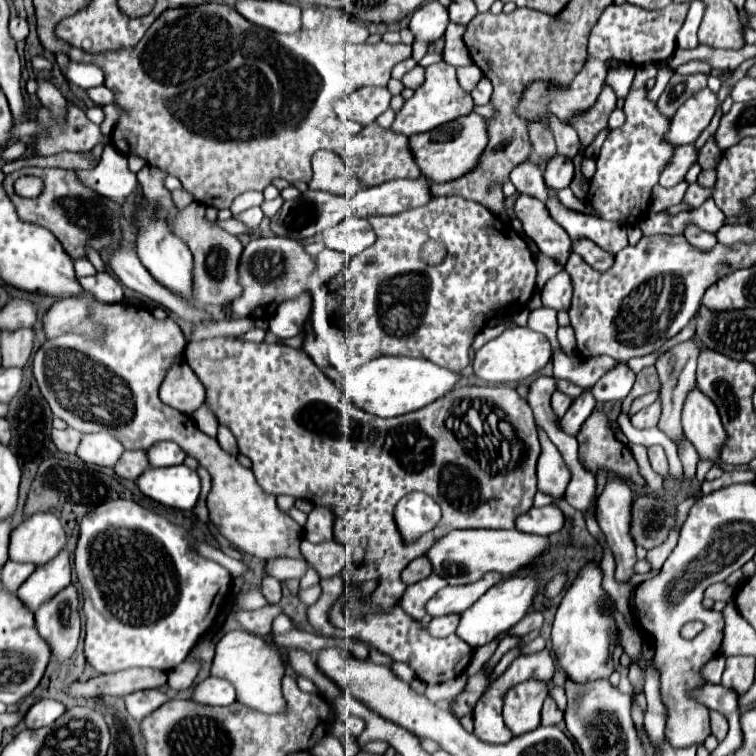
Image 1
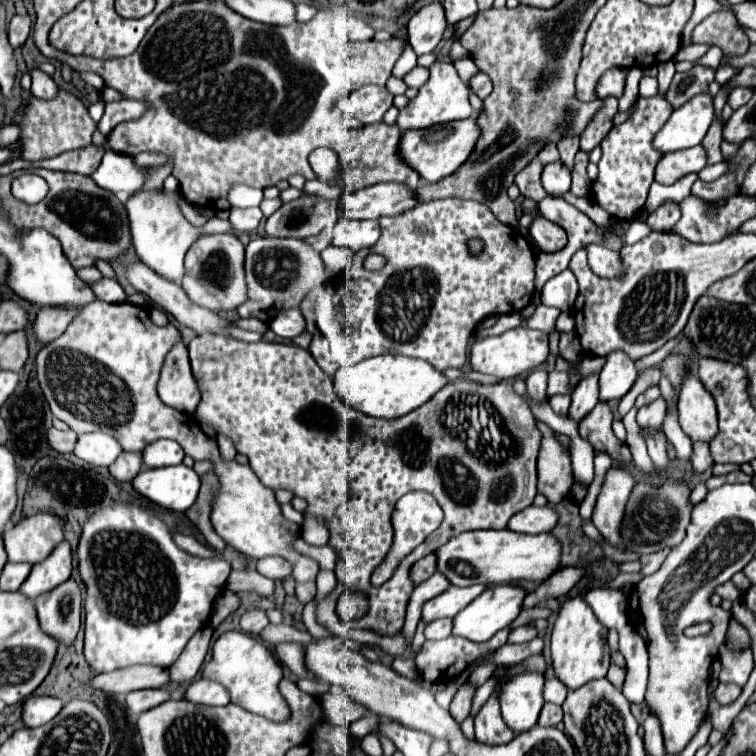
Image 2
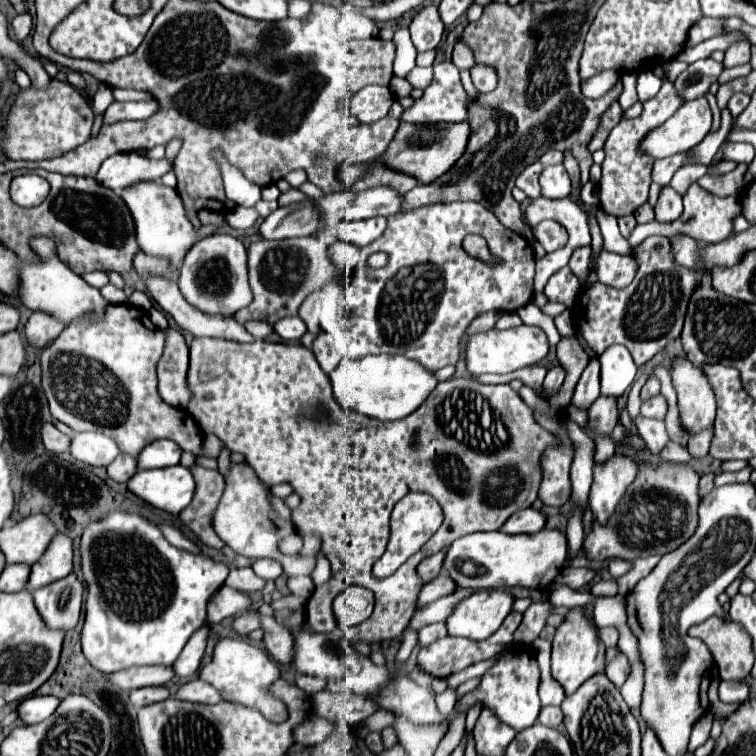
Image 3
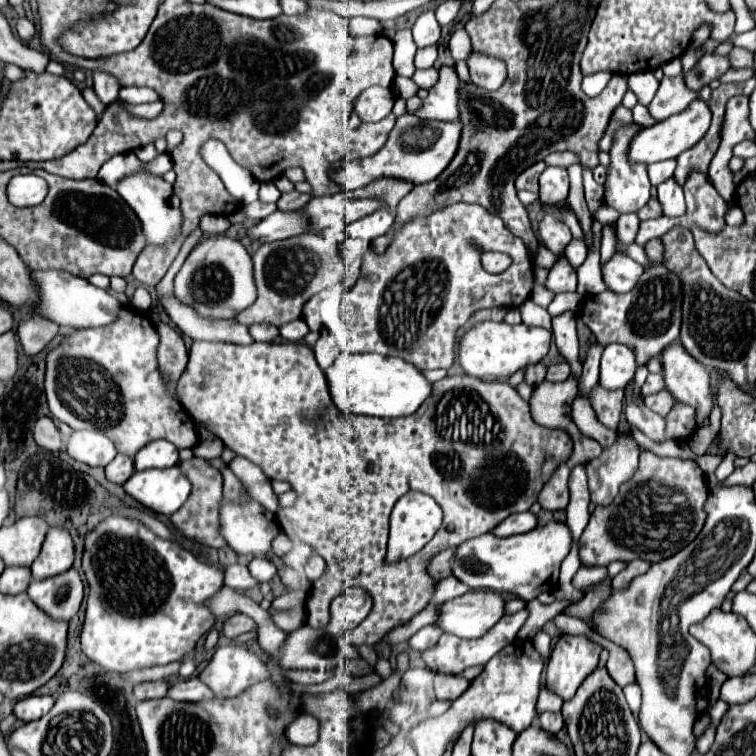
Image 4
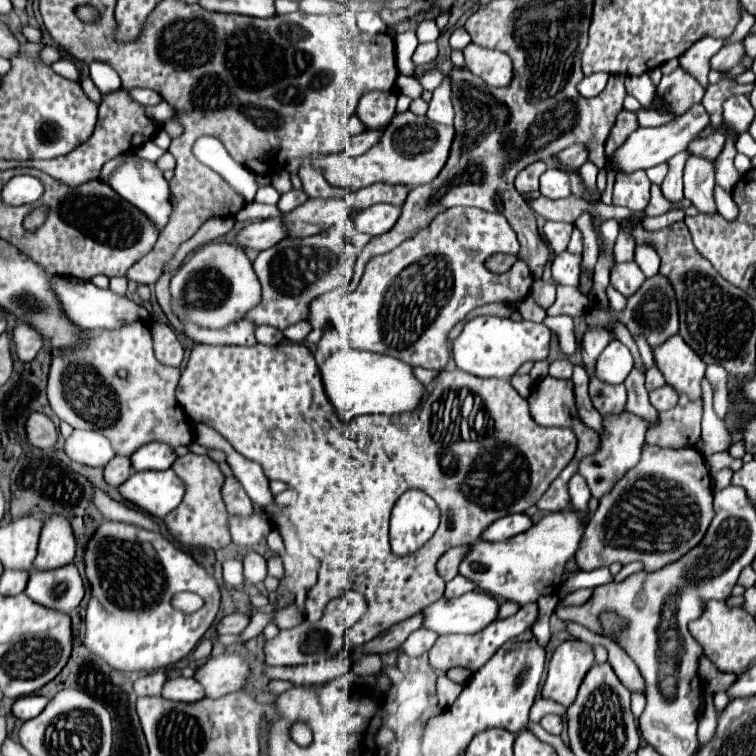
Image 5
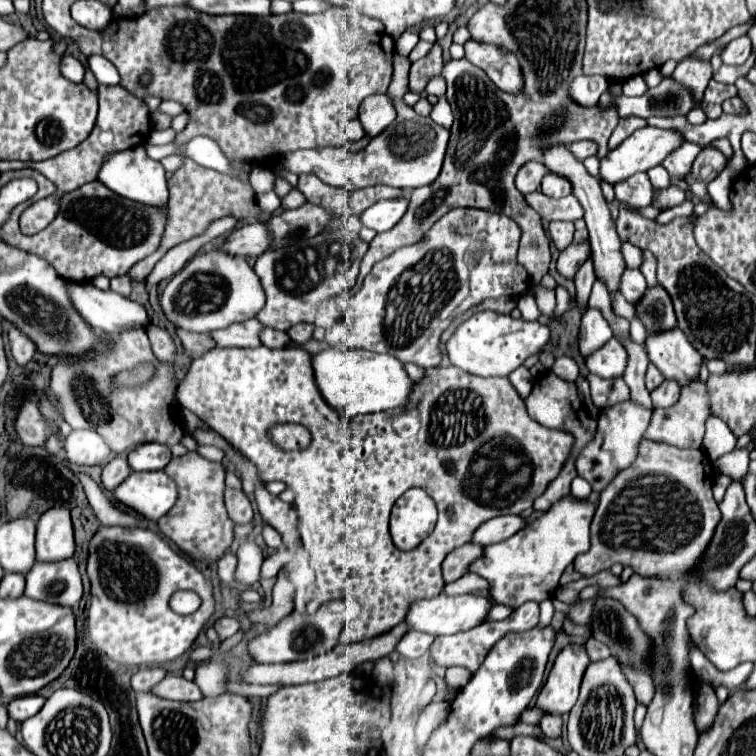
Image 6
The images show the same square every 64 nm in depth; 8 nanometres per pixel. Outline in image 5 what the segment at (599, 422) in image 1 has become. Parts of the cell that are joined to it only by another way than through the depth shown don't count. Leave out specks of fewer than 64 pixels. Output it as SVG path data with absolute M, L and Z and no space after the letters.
M592 378L590 380L590 398L592 398L594 408L602 416L620 414L626 404L626 390L624 390L624 384L610 386L598 378Z

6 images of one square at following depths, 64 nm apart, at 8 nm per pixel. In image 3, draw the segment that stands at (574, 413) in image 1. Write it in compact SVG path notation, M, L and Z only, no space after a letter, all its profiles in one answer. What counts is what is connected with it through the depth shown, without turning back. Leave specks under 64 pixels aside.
M592 358L578 380L578 386L572 396L572 406L588 410L598 396L600 396L600 362L598 358Z

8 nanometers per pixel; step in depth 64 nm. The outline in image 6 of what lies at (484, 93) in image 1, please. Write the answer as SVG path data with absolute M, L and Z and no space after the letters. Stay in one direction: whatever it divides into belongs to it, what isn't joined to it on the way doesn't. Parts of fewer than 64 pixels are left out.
M468 40L464 44L466 60L486 72L486 76L504 92L520 92L522 72L514 54L504 48Z

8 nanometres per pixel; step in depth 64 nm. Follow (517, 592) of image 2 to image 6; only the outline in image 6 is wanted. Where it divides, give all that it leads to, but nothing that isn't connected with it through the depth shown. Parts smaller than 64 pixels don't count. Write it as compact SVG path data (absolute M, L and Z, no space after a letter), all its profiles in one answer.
M440 594L432 600L416 600L410 606L410 612L406 616L406 622L412 626L412 630L428 632L434 636L440 634L456 634L464 630L472 630L478 624L484 624L488 620L488 612L492 608L492 602L480 594L462 594L462 596L448 596Z

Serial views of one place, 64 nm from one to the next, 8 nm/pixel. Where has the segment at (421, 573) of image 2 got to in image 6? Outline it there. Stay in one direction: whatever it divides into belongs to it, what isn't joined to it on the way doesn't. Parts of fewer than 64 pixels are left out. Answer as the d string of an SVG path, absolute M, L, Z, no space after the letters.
M474 542L452 550L444 558L444 562L442 562L442 576L444 576L444 580L450 582L450 580L456 580L462 574L466 574L468 572L468 566L466 564L472 562L472 560L476 560L478 556L482 556L480 550L482 550L482 546L480 544L474 544Z

